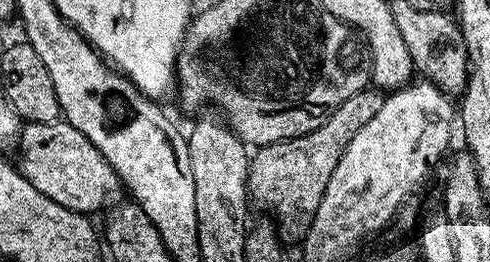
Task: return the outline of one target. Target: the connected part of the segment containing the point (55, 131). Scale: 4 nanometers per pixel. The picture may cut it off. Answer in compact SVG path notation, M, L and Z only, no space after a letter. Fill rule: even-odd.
M59 118L50 124L23 123L18 133L17 150L17 170L40 190L40 194L52 198L52 202L83 214L101 213L119 203L118 192L123 191L123 186L116 170L112 170L104 154L65 119Z

